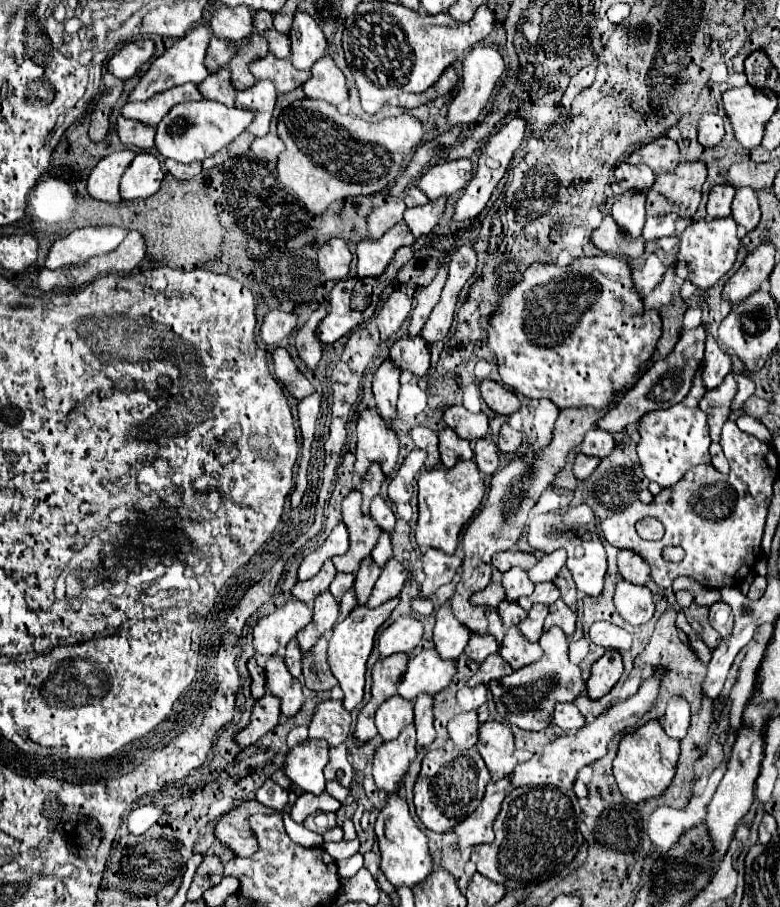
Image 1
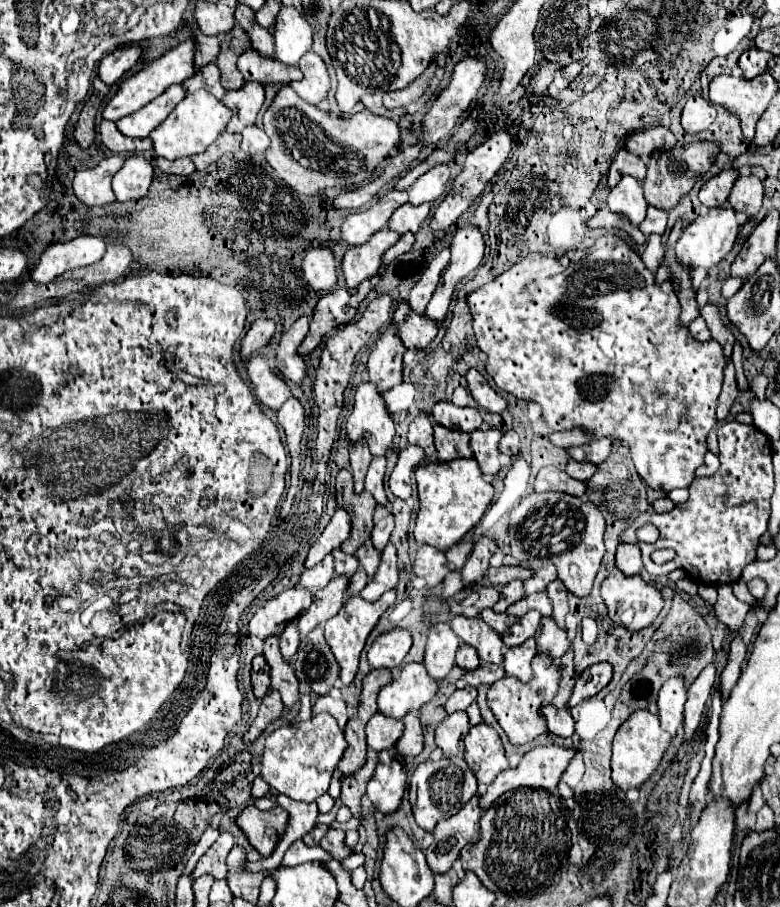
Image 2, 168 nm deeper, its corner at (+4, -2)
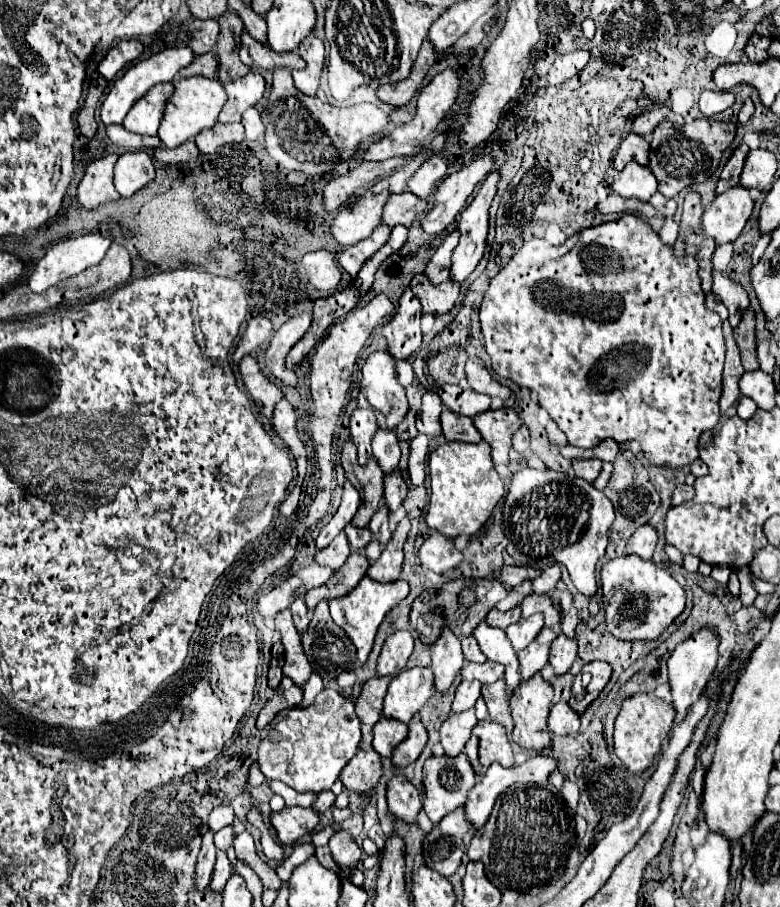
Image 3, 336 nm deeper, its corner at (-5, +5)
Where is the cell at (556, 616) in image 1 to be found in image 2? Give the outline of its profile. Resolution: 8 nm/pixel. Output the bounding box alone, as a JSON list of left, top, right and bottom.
[536,617,570,659]

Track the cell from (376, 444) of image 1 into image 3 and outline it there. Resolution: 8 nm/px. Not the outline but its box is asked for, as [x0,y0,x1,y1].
[361,352,409,430]

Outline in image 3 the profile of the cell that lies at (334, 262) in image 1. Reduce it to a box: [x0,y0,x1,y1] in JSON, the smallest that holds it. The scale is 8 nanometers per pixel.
[303,250,341,294]

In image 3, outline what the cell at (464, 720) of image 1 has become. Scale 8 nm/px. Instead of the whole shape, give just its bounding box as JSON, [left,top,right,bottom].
[441,708,477,756]

